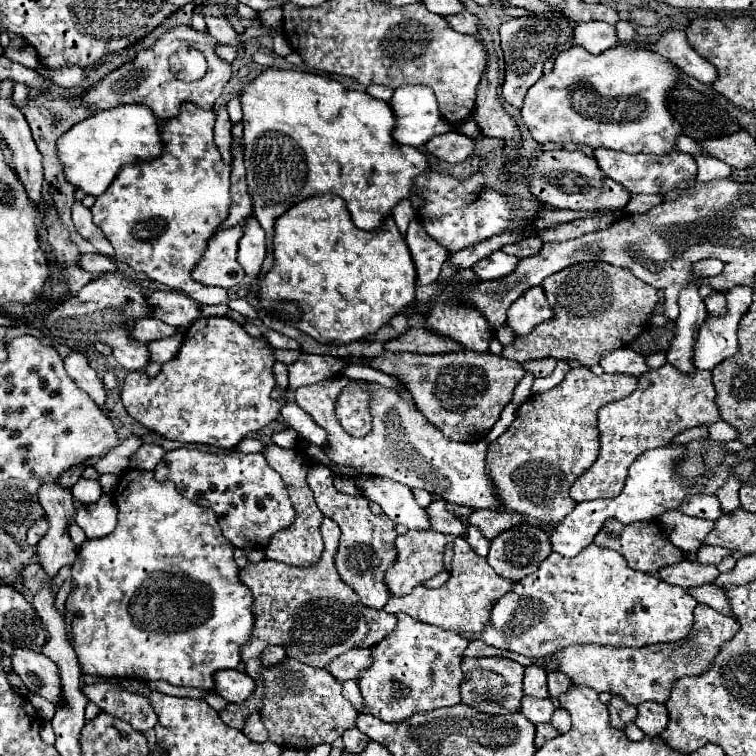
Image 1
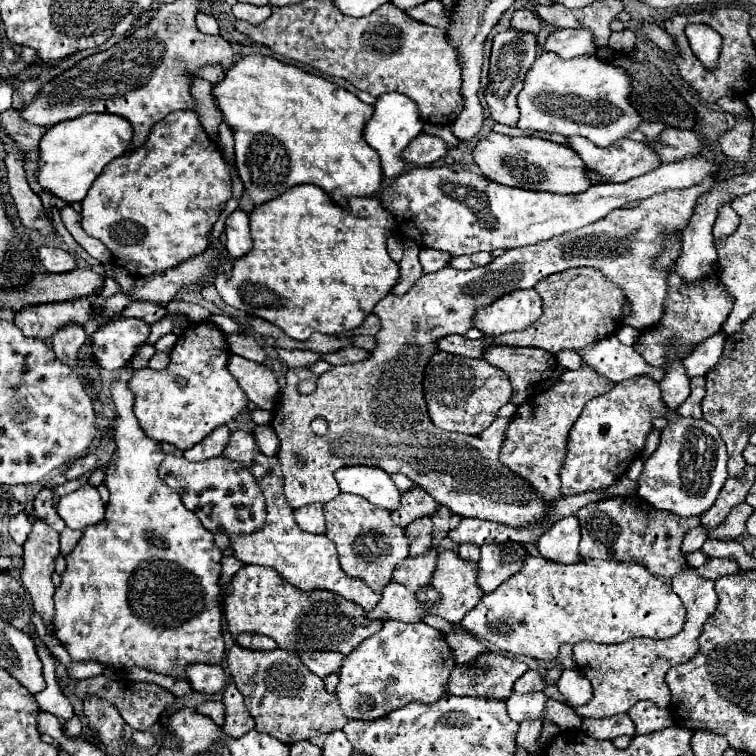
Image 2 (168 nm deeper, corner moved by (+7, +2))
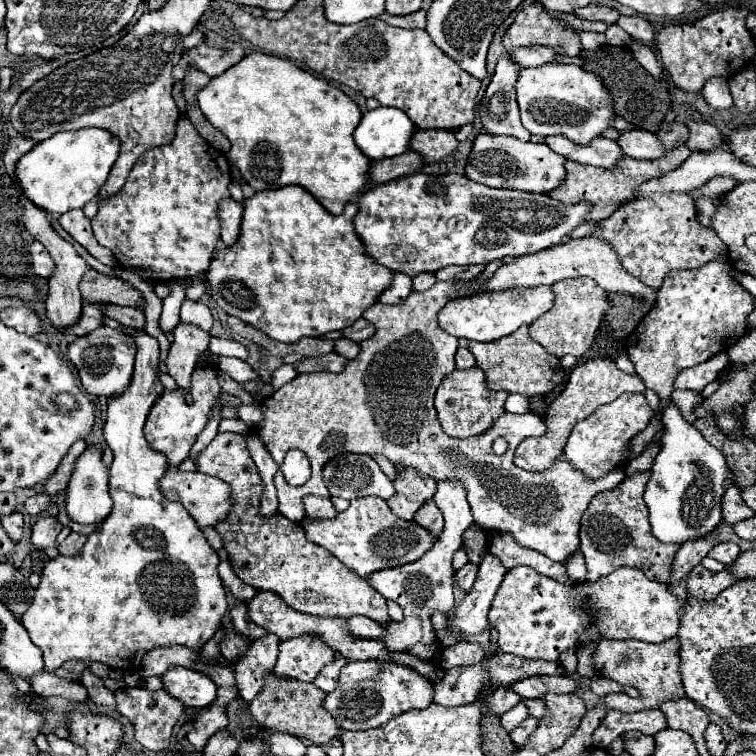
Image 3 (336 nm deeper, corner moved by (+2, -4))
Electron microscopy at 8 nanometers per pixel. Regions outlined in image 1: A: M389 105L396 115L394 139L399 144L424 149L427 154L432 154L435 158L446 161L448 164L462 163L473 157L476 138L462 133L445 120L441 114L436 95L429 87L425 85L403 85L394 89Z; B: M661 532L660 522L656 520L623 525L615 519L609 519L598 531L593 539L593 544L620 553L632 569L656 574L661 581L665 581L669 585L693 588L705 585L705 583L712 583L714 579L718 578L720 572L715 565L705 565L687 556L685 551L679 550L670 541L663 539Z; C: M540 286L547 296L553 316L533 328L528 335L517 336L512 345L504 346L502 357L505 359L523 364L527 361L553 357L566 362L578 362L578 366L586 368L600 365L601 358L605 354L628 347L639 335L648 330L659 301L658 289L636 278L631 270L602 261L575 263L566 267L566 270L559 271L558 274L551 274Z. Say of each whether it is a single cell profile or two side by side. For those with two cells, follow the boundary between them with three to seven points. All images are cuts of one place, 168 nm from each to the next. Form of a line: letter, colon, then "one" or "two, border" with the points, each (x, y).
A: two, border (454, 128), (433, 136), (425, 144), (424, 149)
B: two, border (687, 557), (679, 562), (662, 566), (656, 573)
C: one

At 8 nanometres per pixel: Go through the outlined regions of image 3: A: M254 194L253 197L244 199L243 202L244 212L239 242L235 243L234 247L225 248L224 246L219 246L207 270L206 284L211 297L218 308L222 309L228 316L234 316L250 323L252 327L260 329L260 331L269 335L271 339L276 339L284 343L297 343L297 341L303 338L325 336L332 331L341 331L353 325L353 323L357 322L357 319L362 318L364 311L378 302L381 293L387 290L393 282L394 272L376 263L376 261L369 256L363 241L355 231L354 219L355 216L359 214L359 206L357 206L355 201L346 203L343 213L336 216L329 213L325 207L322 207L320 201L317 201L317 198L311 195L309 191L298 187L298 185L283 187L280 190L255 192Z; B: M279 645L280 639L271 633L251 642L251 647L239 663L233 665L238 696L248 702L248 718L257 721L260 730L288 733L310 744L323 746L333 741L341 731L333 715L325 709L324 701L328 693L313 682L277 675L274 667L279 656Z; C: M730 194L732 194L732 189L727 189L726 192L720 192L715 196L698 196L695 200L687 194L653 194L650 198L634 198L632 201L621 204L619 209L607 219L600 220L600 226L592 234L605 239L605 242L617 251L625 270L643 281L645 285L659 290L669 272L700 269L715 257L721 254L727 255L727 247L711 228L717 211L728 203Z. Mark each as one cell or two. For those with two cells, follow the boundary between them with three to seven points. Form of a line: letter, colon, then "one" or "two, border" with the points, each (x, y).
A: one
B: two, border (273, 670), (271, 669), (263, 677), (262, 686), (248, 702)
C: two, border (694, 200), (693, 206), (696, 210), (695, 218), (697, 223), (703, 228), (710, 229)

